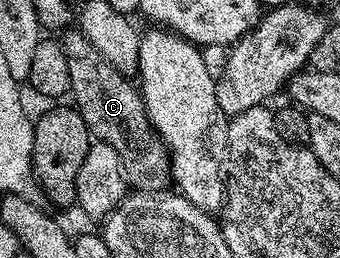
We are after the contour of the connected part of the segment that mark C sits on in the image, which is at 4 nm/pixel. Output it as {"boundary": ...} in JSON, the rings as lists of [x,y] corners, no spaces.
{"boundary":[[[68,28],[59,35],[58,43],[64,50],[69,68],[69,91],[74,109],[88,126],[88,133],[95,141],[110,144],[124,165],[124,177],[129,187],[144,192],[156,192],[173,181],[172,155],[152,127],[140,91],[127,77],[107,62],[94,48],[94,44],[79,28]]]}

